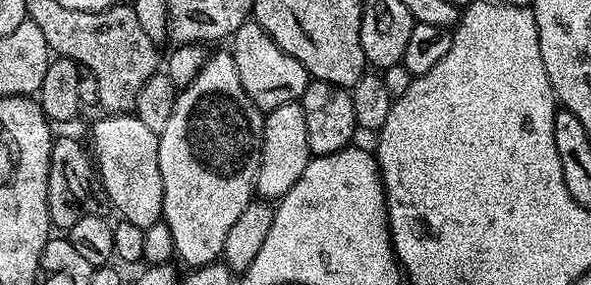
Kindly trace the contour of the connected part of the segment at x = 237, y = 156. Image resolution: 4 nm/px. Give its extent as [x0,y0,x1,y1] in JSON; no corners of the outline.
[158,50,265,269]

